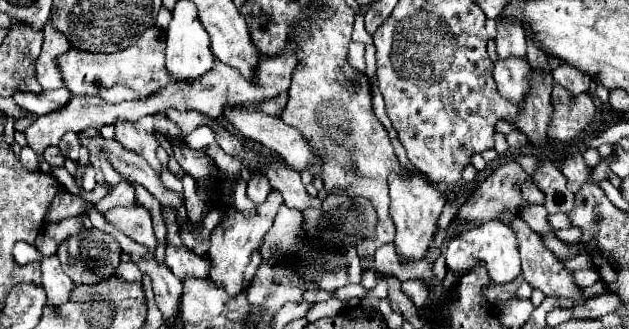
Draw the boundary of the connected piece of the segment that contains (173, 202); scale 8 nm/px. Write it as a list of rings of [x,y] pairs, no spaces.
[[[99,136],[99,138],[81,138],[81,144],[85,144],[89,152],[97,156],[101,150],[105,150],[117,172],[145,186],[161,204],[173,210],[177,210],[179,206],[185,206],[183,194],[165,188],[161,182],[161,176],[147,164],[147,160],[143,156],[137,156],[135,152],[125,150],[121,144],[117,144],[117,140],[105,140]]]

